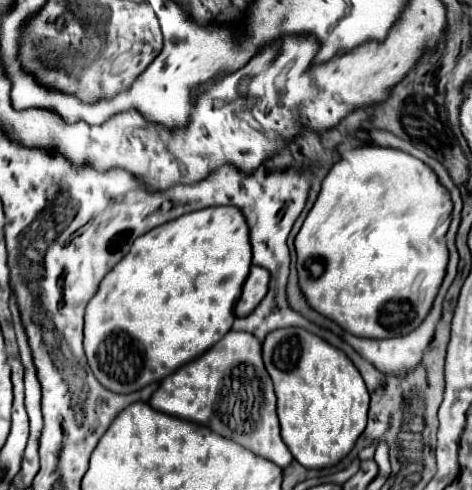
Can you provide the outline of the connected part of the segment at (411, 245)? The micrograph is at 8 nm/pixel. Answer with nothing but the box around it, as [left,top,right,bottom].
[296,145,452,337]

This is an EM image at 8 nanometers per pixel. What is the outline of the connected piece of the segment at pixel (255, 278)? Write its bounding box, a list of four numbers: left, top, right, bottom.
[236,265,270,317]

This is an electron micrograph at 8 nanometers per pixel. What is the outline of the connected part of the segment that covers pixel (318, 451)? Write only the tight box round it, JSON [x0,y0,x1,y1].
[262,327,370,469]

